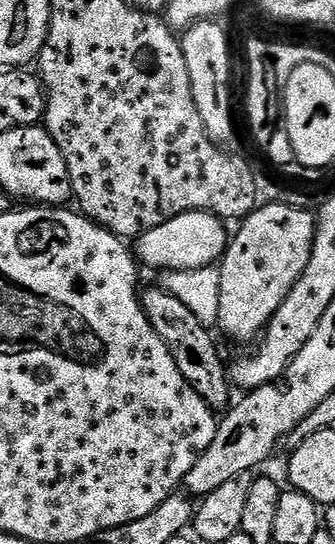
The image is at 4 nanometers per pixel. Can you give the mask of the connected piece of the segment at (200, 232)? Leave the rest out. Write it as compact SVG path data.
M183 212L170 222L162 222L162 226L154 226L154 230L144 232L134 244L134 252L141 265L149 264L155 270L194 270L215 265L223 257L225 248L228 247L230 232L227 232L225 221L215 216L212 212Z

